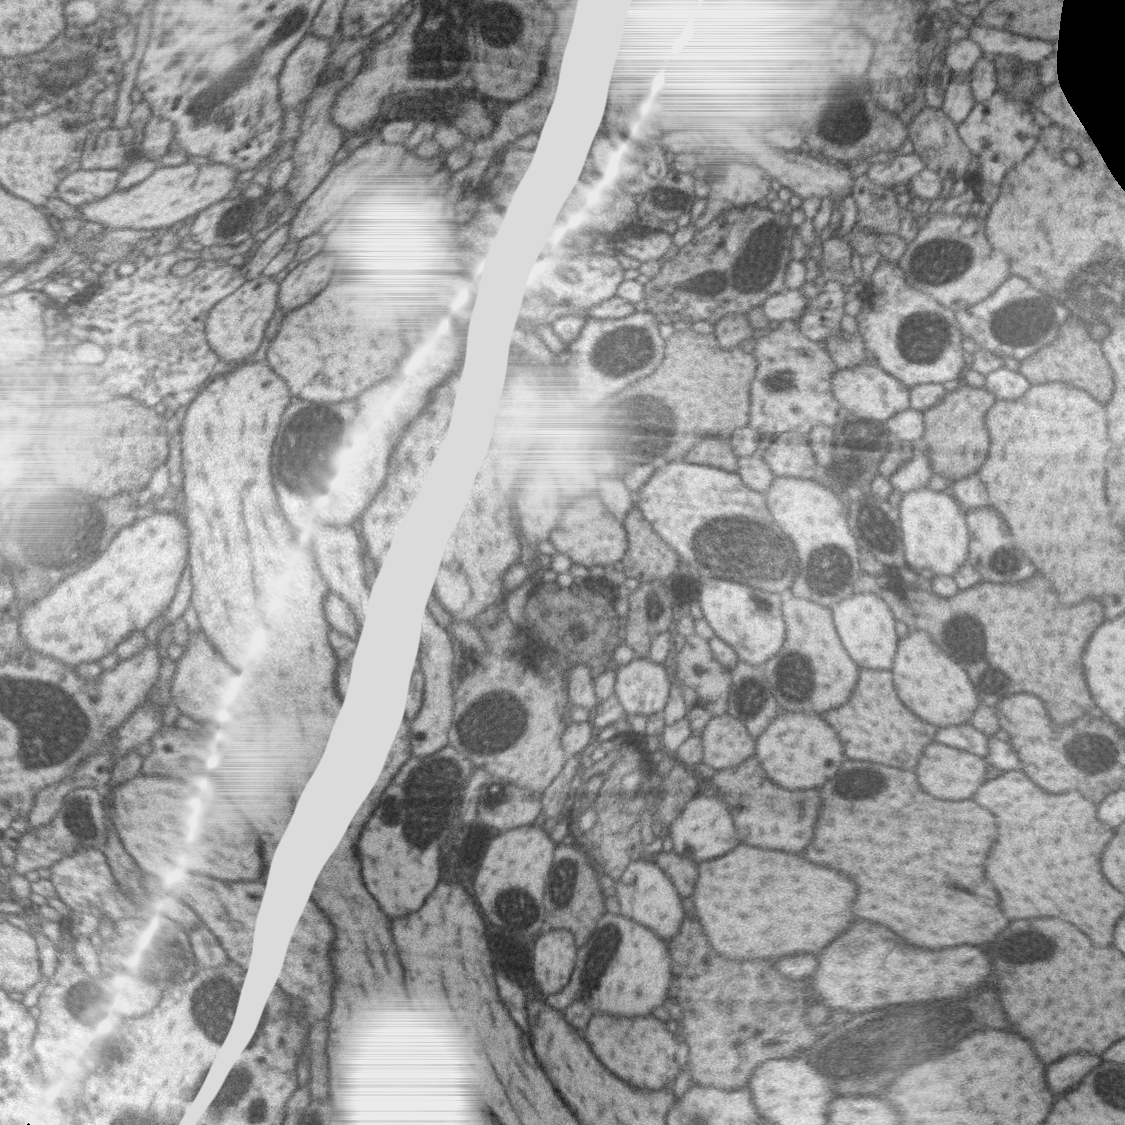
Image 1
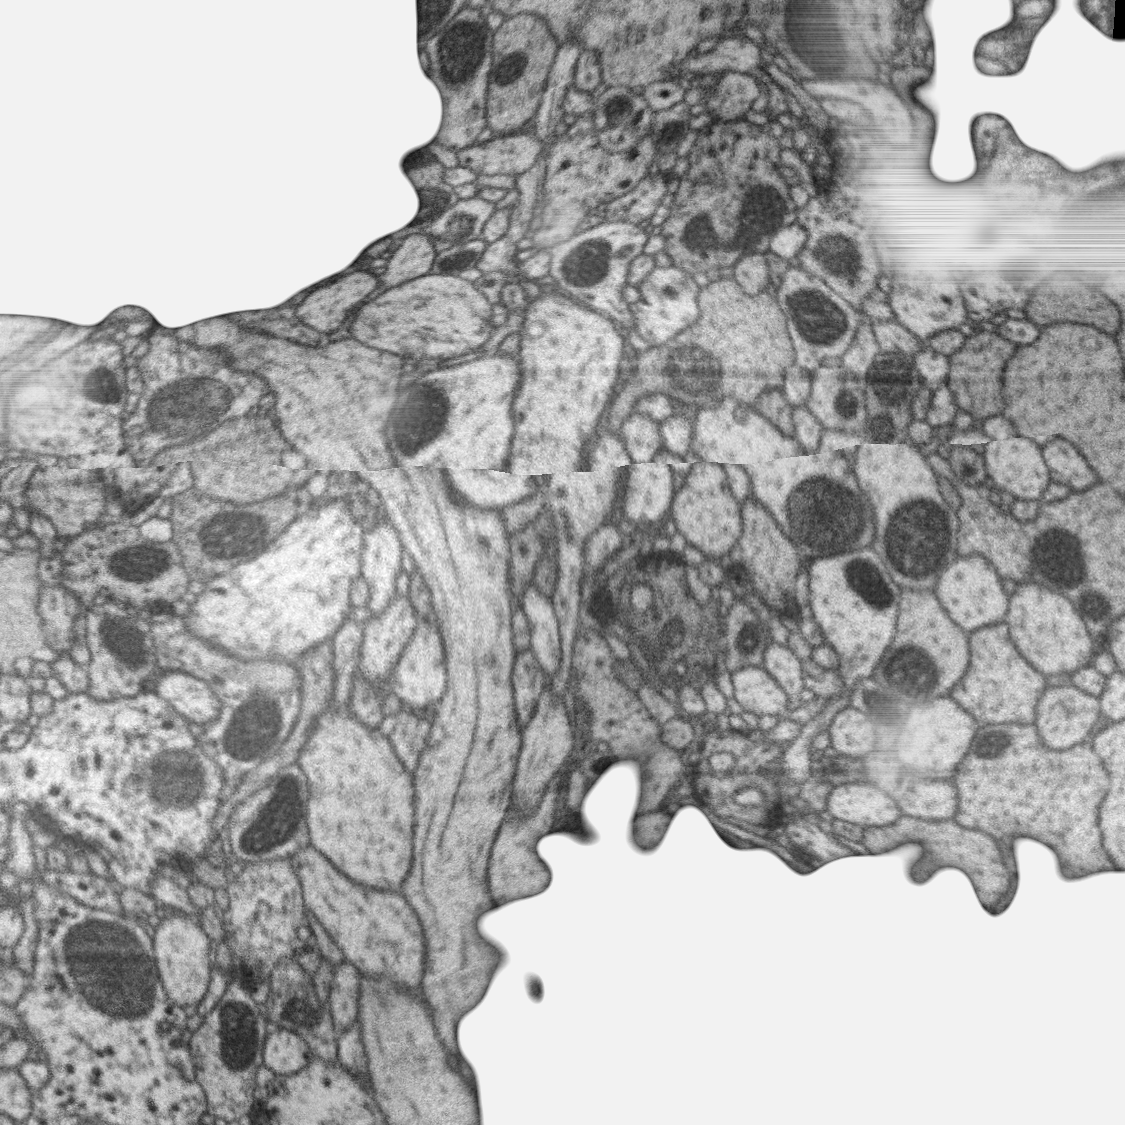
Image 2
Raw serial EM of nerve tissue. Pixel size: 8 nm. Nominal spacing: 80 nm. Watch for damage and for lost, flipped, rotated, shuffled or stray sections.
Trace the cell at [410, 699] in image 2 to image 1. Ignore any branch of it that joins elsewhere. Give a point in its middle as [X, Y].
[203, 692]

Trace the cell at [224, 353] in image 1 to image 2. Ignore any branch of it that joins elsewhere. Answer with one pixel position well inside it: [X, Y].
[326, 308]

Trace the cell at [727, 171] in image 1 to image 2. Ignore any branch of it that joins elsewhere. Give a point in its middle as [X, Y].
[731, 99]

